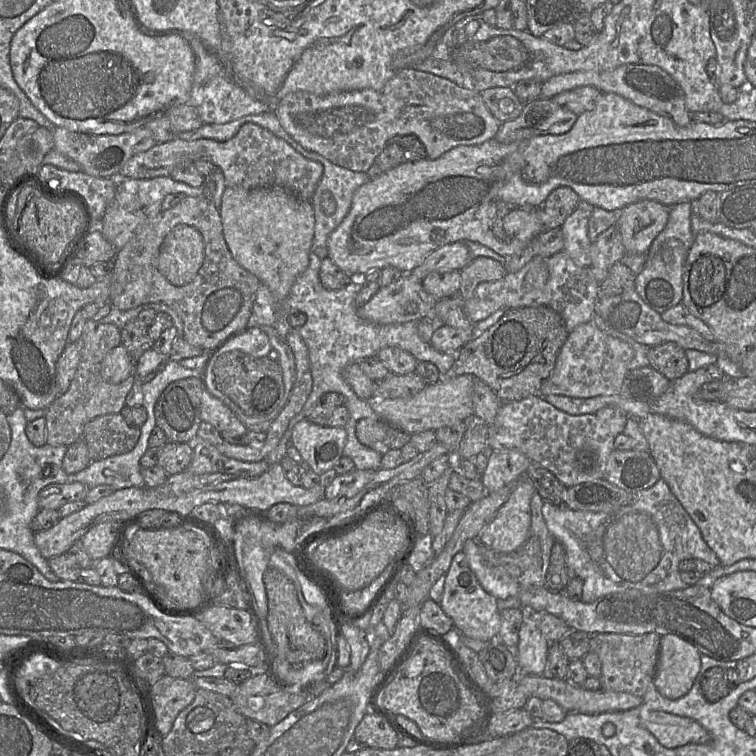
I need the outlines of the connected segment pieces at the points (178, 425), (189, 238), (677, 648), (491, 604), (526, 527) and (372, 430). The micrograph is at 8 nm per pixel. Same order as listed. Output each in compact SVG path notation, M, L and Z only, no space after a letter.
M197 377L174 381L163 390L155 404L154 416L156 425L164 431L168 441L193 445L201 424L201 396L202 381Z
M179 224L165 237L158 257L158 269L175 286L190 283L204 261L204 240L192 226Z
M673 634L662 635L653 682L658 692L671 700L687 694L701 667L700 654L685 639Z
M462 550L454 555L445 576L439 605L443 612L452 619L455 630L474 639L489 642L496 640L501 625L497 599L481 586Z
M522 479L493 518L483 527L478 541L498 552L512 552L528 538L531 525L531 498L536 491L527 479Z
M363 418L356 425L356 437L363 445L384 455L389 450L401 449L410 434L380 418Z

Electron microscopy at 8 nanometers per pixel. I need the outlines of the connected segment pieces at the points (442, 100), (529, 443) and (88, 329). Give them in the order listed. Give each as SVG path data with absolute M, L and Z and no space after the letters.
M413 68L398 71L381 90L363 89L324 96L293 92L286 95L273 112L283 129L305 149L355 172L367 172L388 141L395 136L417 137L426 149L427 158L435 160L455 147L480 145L495 138L502 125L491 114L480 93Z
M530 395L518 401L503 402L493 422L488 425L488 446L489 450L517 450L551 471L564 486L570 487L604 478L607 460L615 450L614 440L623 432L627 419L628 415L614 406L602 408L593 414L571 415L540 396Z
M87 320L81 337L81 359L76 373L64 394L58 396L46 409L46 439L53 447L71 446L83 437L84 426L91 420L120 413L125 406L126 397L132 388L135 376L129 375L119 384L110 384L101 376L101 365L106 354L121 344L121 330L114 324Z

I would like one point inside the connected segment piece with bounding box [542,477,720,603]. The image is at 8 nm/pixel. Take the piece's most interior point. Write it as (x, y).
(639, 547)

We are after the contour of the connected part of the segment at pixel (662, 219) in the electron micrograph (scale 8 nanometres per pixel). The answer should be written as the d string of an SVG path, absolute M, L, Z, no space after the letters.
M641 200L619 211L616 226L619 228L626 253L646 254L655 238L665 228L669 218L669 208L657 201Z

